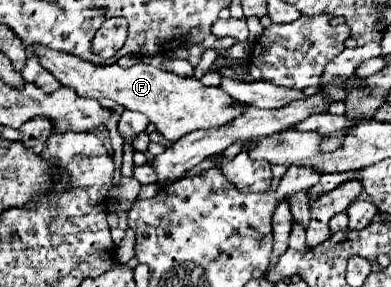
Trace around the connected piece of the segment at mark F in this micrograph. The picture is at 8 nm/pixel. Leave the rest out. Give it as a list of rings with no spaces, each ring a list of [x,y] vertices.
[[[35,46],[35,56],[41,66],[51,72],[63,86],[71,86],[83,98],[109,98],[127,110],[143,112],[165,140],[175,142],[193,130],[207,130],[229,124],[233,118],[247,110],[245,104],[231,106],[231,98],[223,88],[203,86],[197,78],[181,78],[151,64],[137,62],[131,68],[117,68],[117,64],[93,64],[69,52],[59,52],[47,46]]]

